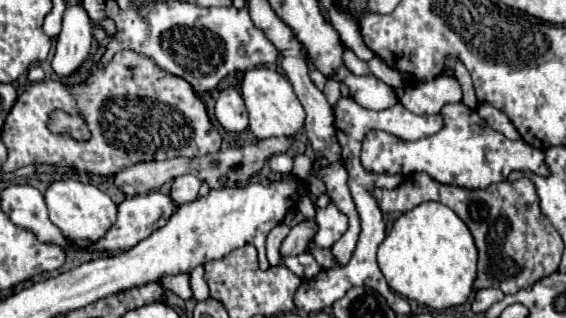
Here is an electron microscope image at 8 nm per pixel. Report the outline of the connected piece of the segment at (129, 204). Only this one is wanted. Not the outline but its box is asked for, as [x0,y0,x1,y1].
[84,191,176,253]

